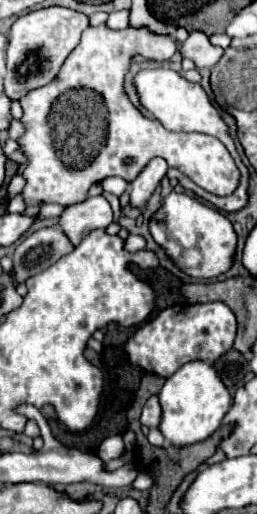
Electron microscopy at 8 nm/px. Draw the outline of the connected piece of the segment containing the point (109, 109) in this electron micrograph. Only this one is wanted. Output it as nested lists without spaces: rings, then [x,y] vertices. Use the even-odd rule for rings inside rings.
[[[100,24],[84,30],[80,44],[70,52],[58,76],[50,84],[30,90],[20,100],[26,132],[18,138],[18,144],[28,158],[24,170],[26,186],[22,190],[28,204],[58,202],[70,206],[82,202],[92,184],[108,176],[134,180],[148,160],[156,156],[166,158],[172,168],[178,168],[200,188],[216,196],[230,196],[238,188],[240,170],[218,138],[200,132],[168,132],[156,118],[146,118],[124,92],[124,76],[134,56],[164,62],[172,58],[176,46],[178,40],[174,34],[158,34],[146,26],[112,30]],[[72,90],[94,92],[96,112],[86,110],[88,102],[76,102],[76,108],[70,112],[74,120],[68,120],[72,122],[72,130],[68,130],[70,136],[66,140],[66,100],[70,104]]]

